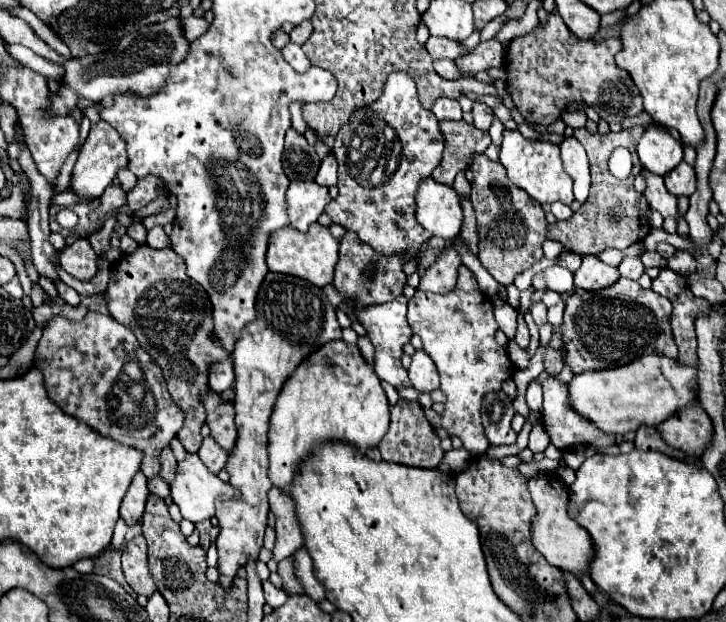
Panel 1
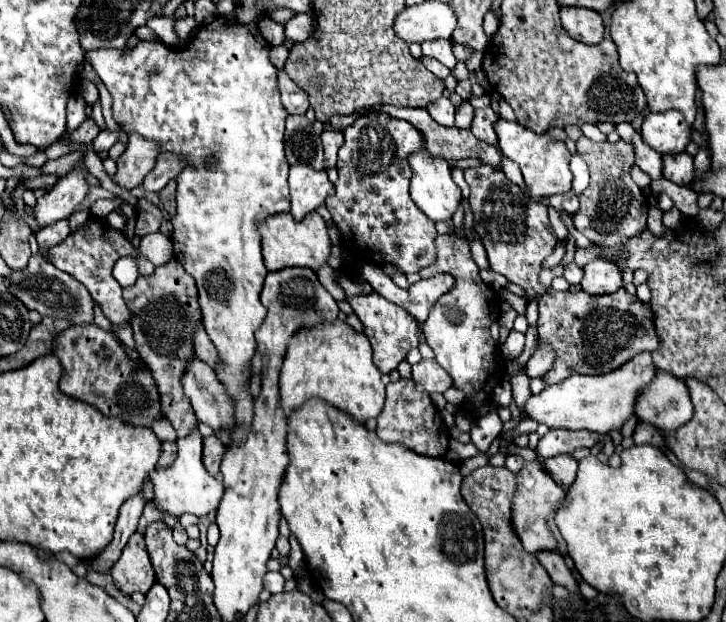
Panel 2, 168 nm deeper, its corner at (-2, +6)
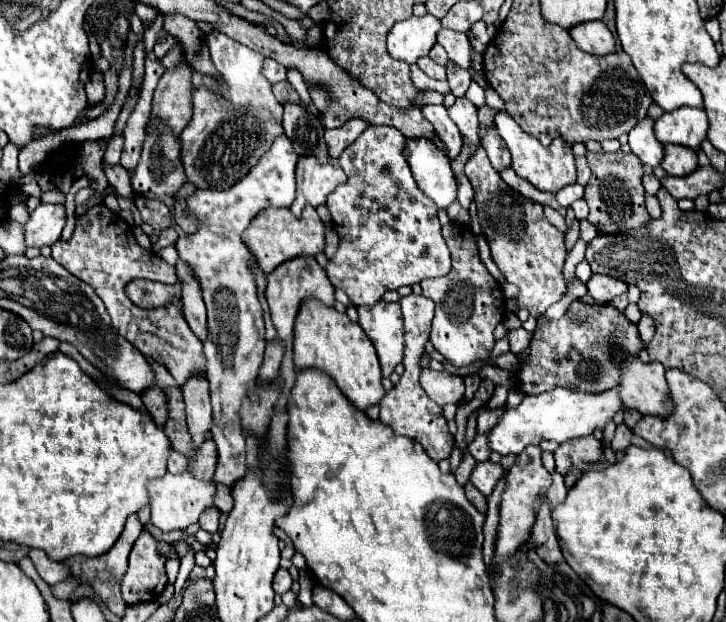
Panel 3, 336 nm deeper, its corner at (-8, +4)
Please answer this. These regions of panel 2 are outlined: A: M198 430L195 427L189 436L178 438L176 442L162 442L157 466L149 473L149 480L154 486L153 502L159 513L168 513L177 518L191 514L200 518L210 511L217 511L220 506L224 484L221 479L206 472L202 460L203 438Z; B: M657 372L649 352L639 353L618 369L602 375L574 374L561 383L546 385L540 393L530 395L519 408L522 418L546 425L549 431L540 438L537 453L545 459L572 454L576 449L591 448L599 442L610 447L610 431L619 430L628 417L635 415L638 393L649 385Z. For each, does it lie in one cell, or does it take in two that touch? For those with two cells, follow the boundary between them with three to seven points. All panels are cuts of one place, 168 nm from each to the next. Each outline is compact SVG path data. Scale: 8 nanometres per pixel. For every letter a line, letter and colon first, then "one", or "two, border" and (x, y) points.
A: two, border (176, 442), (176, 455), (173, 461), (165, 467), (157, 466)
B: two, border (549, 430), (552, 428), (586, 429), (607, 435)

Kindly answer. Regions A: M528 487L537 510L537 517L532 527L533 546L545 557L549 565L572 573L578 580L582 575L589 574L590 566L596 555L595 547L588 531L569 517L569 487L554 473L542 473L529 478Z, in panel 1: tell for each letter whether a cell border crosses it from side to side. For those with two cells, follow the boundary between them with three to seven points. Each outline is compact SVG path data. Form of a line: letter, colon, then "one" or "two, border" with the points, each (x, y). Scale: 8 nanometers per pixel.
A: one

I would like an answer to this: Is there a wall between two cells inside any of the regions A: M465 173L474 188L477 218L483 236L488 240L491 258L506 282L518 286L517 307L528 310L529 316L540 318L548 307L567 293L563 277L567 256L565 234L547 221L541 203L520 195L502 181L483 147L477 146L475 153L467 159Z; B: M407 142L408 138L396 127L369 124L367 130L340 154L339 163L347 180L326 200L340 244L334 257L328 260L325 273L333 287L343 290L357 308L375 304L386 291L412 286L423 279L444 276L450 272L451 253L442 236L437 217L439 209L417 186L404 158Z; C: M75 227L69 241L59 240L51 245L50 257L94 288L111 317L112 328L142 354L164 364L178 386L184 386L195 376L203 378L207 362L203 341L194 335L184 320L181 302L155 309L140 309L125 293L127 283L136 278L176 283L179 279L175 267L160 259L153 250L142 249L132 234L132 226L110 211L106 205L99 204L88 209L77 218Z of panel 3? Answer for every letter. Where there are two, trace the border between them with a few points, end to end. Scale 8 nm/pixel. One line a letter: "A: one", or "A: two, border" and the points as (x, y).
A: one
B: one
C: one

